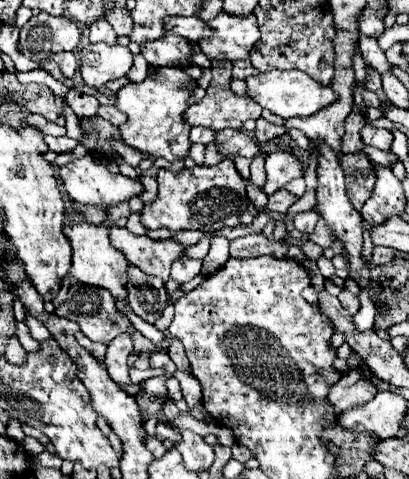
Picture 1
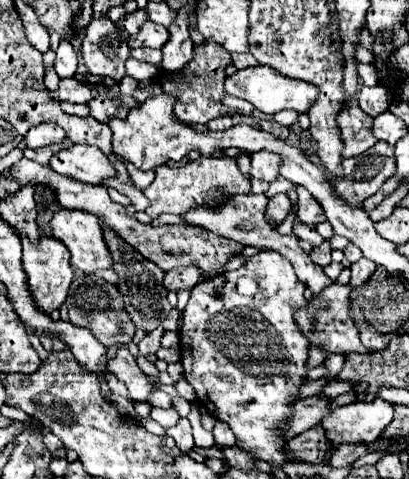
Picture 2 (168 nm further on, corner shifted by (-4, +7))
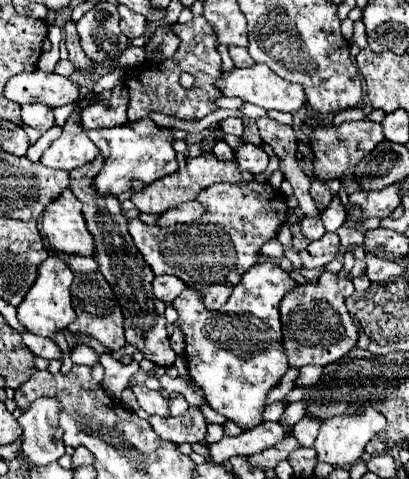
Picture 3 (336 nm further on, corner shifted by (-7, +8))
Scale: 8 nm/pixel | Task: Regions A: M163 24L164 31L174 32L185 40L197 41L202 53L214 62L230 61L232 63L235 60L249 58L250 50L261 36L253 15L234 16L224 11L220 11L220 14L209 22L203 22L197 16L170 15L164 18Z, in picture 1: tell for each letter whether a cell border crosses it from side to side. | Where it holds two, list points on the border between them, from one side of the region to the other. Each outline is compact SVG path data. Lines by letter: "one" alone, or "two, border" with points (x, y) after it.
A: two, border (206, 22), (205, 24), (212, 33), (209, 36), (200, 37), (196, 40)

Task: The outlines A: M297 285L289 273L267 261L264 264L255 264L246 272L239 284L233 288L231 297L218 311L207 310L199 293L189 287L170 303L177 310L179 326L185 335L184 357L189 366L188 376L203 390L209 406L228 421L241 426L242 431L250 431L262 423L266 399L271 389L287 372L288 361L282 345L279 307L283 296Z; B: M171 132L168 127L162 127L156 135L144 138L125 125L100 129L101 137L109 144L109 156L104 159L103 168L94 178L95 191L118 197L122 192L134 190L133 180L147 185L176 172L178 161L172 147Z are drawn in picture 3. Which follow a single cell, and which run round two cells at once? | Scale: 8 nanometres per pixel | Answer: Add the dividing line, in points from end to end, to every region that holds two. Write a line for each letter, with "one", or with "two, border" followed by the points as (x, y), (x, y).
A: one
B: one

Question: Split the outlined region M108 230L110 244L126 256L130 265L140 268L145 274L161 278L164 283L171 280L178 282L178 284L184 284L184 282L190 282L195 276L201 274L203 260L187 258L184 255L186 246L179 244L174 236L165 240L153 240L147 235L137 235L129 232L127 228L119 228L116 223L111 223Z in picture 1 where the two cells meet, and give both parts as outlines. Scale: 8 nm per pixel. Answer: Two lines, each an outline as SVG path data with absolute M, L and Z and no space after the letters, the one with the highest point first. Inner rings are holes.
M111 223L108 230L110 244L126 256L130 265L140 268L145 274L161 278L164 283L170 281L172 263L186 252L186 246L179 244L174 236L153 240L147 235L137 235L127 228L119 228L116 223Z
M183 255L179 260L175 260L175 263L172 263L169 279L178 282L178 284L190 282L195 276L201 274L202 266L203 260L187 258Z

